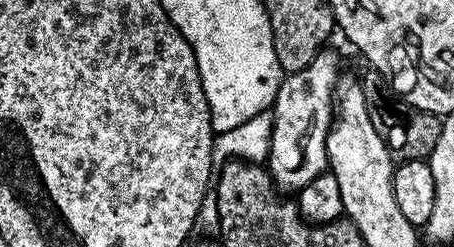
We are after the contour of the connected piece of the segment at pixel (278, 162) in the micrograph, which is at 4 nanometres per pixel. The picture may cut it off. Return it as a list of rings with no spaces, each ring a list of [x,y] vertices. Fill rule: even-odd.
[[[320,50],[315,59],[305,65],[305,69],[290,72],[280,83],[273,104],[271,151],[265,166],[271,172],[276,188],[287,193],[302,191],[311,184],[313,177],[324,174],[329,167],[327,135],[332,127],[341,70],[338,57],[327,50]]]

